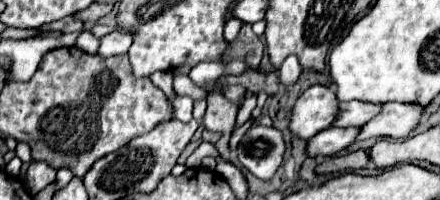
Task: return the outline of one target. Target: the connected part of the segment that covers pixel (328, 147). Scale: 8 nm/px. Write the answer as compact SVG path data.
M331 126L307 142L307 154L309 156L333 156L341 152L343 148L351 146L357 140L359 130L361 128L357 126L351 126L351 128Z

